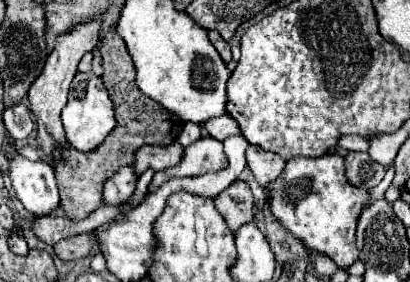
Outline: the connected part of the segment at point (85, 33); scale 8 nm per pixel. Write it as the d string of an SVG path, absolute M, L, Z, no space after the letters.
M96 17L96 19L88 21L88 23L82 23L82 25L74 27L70 33L58 37L58 43L52 49L52 53L48 55L48 61L44 65L42 75L32 83L32 87L28 91L28 101L30 101L32 113L34 113L36 125L38 125L36 143L38 143L40 151L44 155L48 155L52 161L54 161L56 151L64 153L66 147L70 147L70 143L66 139L66 133L64 133L64 127L62 127L62 121L60 121L60 113L62 113L62 109L64 109L64 105L68 101L68 89L70 89L70 83L72 83L74 75L78 73L76 67L78 67L82 55L86 51L92 51L94 45L96 45L100 23L102 23L102 17Z

